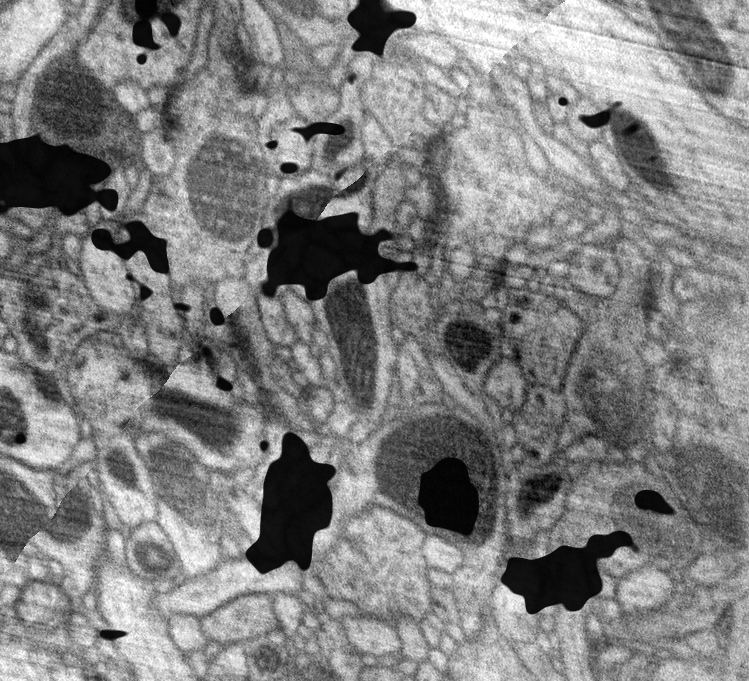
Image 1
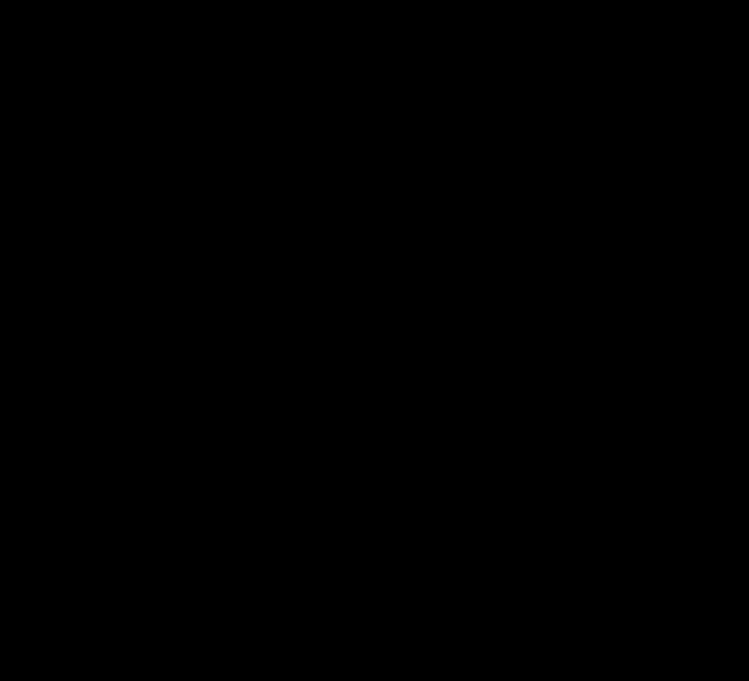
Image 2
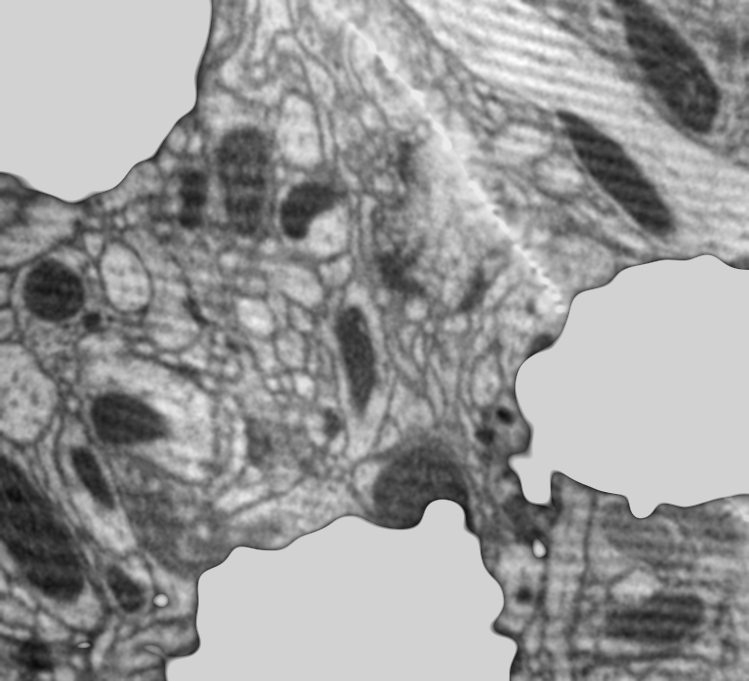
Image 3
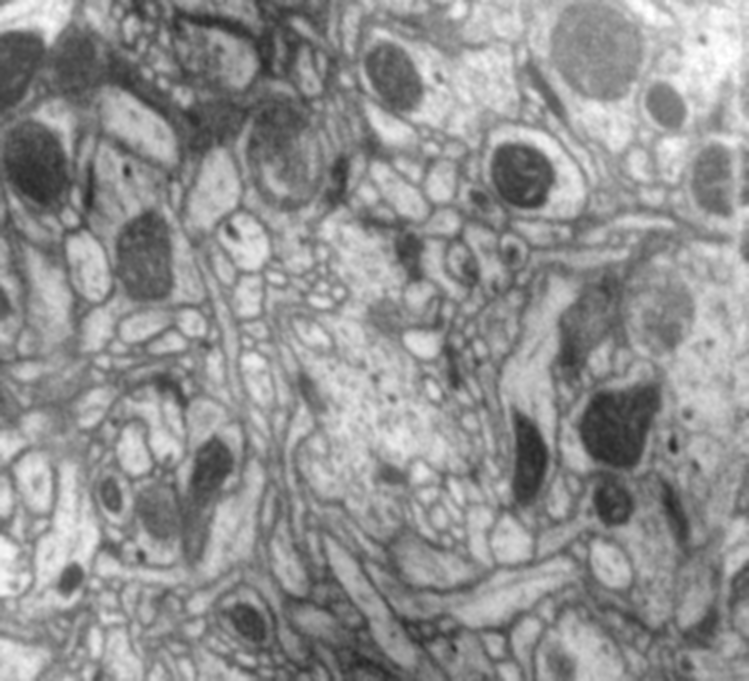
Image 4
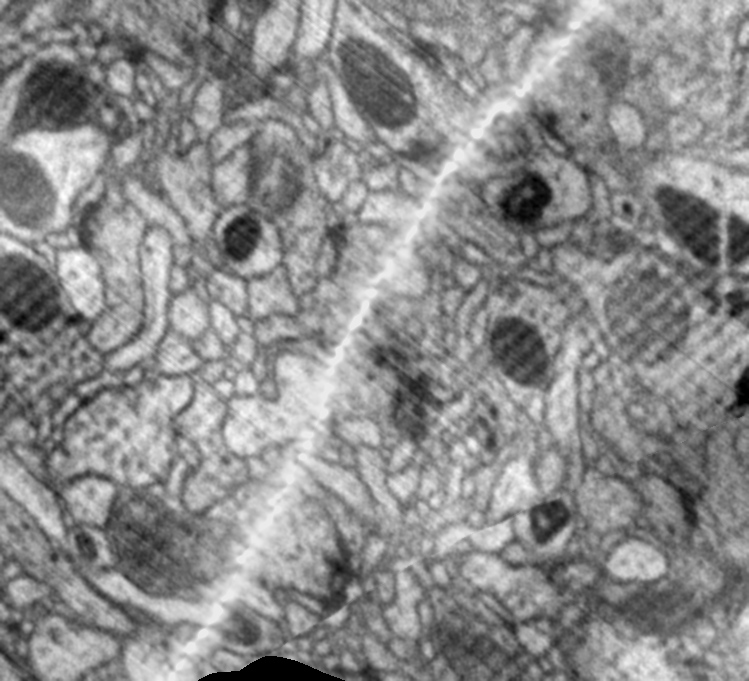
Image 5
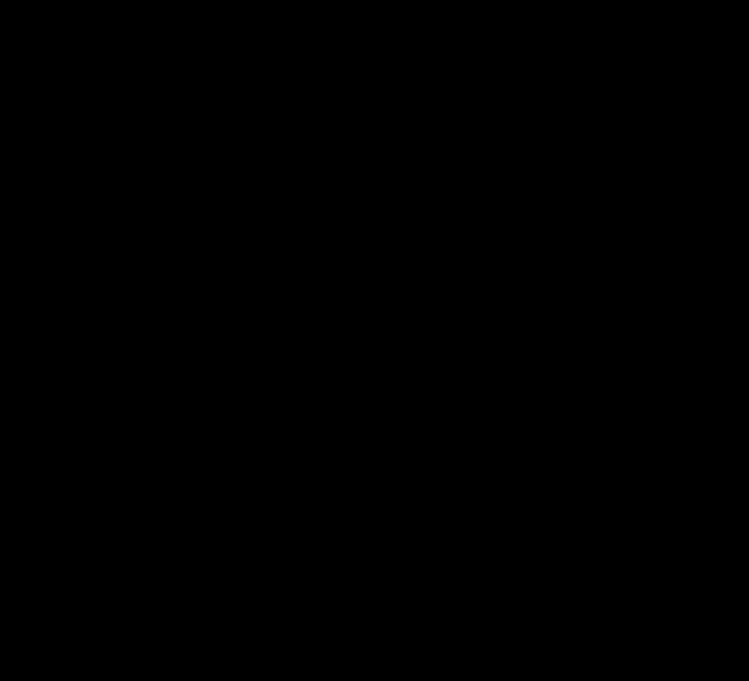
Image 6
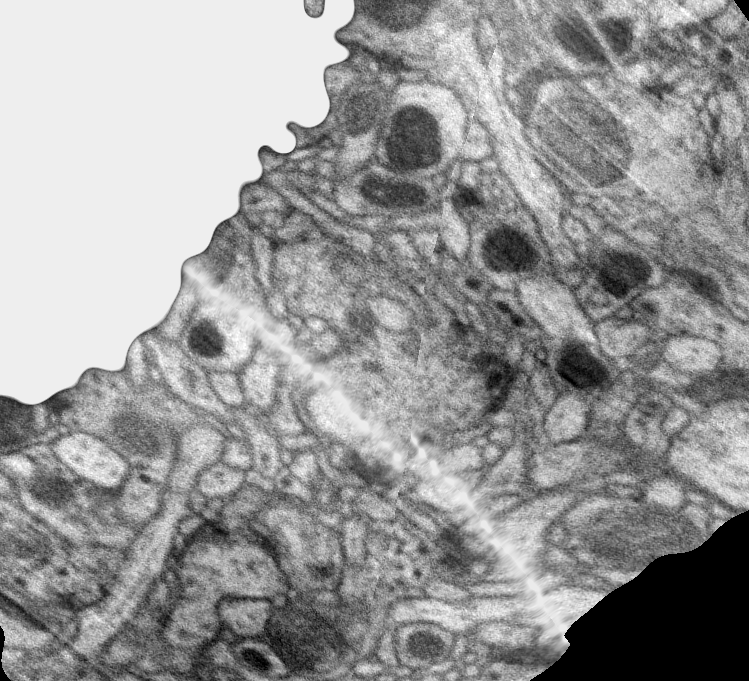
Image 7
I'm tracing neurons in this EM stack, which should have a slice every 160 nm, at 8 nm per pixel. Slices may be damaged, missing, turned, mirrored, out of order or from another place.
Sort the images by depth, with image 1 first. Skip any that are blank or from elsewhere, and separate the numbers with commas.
1, 3, 5, 7, 4

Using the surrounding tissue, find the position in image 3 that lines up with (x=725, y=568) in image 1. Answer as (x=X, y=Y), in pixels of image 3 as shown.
(x=724, y=576)

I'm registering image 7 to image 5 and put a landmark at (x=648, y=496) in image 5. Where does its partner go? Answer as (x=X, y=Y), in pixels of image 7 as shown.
(x=669, y=308)

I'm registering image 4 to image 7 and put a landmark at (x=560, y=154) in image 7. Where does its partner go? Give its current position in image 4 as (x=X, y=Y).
(x=631, y=303)

